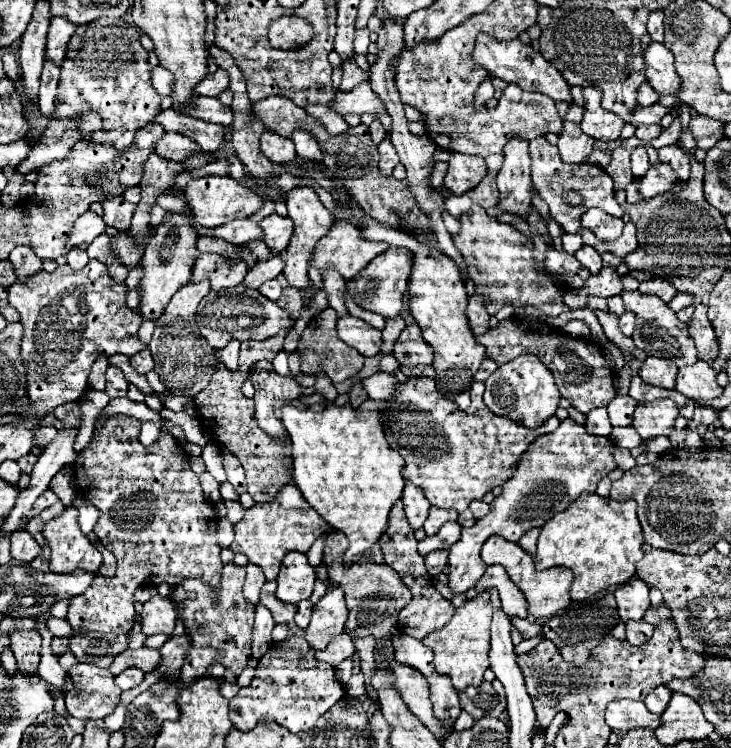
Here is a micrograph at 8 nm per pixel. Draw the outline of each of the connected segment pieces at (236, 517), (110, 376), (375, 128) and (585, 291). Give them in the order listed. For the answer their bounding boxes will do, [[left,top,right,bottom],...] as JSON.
[[224,501,245,523],[105,365,129,397],[369,117,387,145],[565,265,623,309]]

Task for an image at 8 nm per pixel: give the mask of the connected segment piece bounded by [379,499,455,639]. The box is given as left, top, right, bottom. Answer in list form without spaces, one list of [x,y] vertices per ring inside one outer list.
[[[401,499],[393,505],[391,513],[389,513],[389,527],[387,531],[381,535],[379,545],[383,549],[383,557],[385,563],[389,567],[393,567],[399,577],[403,579],[403,583],[409,587],[411,595],[413,595],[413,603],[409,603],[401,613],[399,613],[399,627],[403,629],[403,633],[415,637],[415,639],[423,639],[427,633],[441,629],[455,613],[455,607],[451,605],[449,599],[445,599],[435,587],[433,587],[433,579],[429,579],[429,573],[425,571],[425,559],[423,555],[419,555],[417,551],[417,539],[413,537],[413,529],[409,527],[407,519],[405,519],[405,511],[403,511],[403,503]]]

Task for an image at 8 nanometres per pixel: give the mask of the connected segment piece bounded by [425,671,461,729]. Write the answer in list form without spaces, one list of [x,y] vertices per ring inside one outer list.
[[[433,671],[431,675],[425,675],[431,687],[431,703],[433,703],[433,715],[443,723],[443,727],[451,729],[455,719],[461,713],[459,695],[451,687],[451,679],[447,675],[439,675]]]

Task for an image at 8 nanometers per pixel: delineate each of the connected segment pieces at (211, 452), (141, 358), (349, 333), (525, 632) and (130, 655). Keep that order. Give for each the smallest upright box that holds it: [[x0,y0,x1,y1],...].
[[201,443,227,483],[131,349,153,375],[337,313,381,357],[513,617,541,639],[109,647,161,675]]

